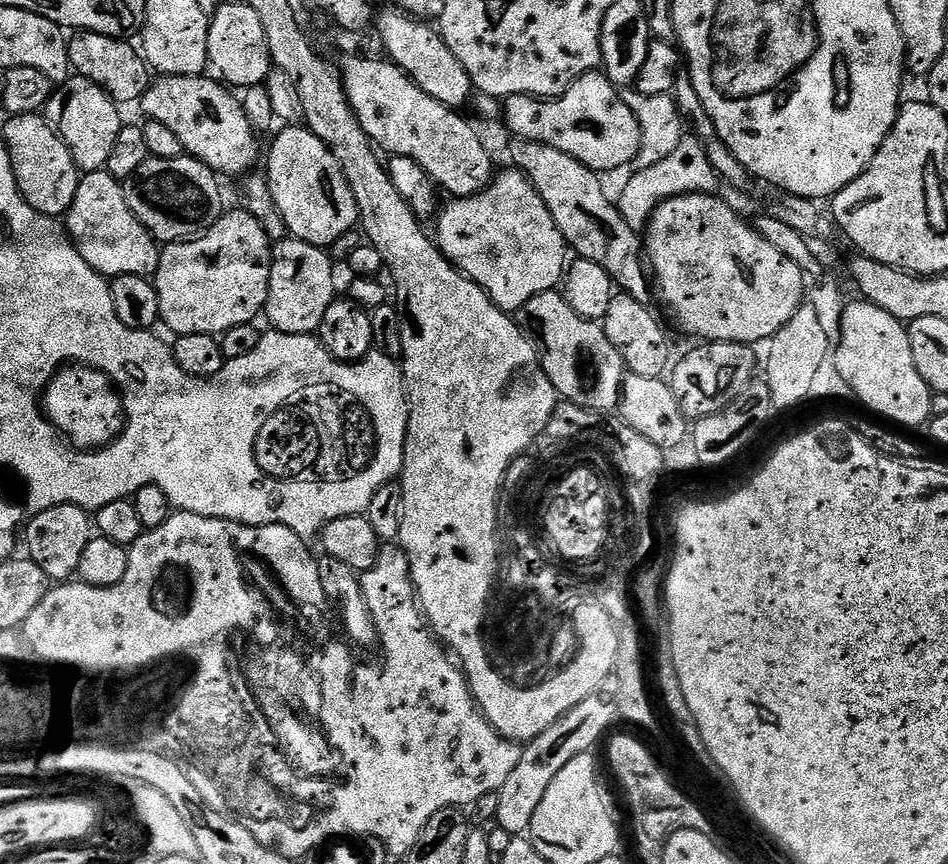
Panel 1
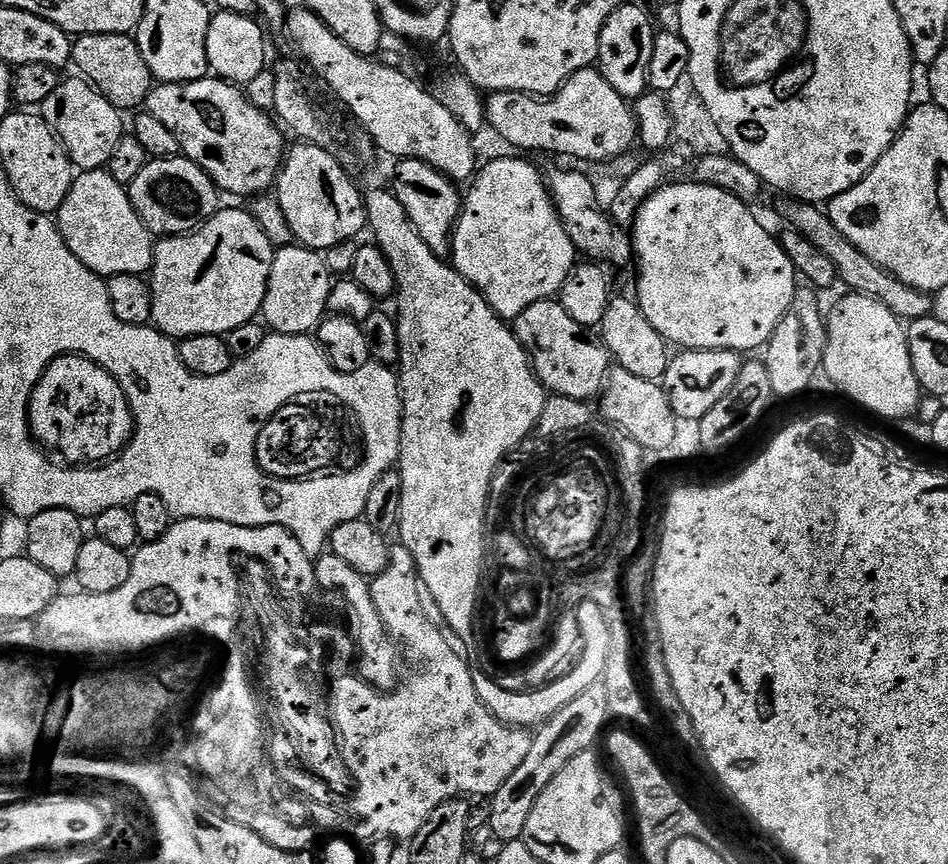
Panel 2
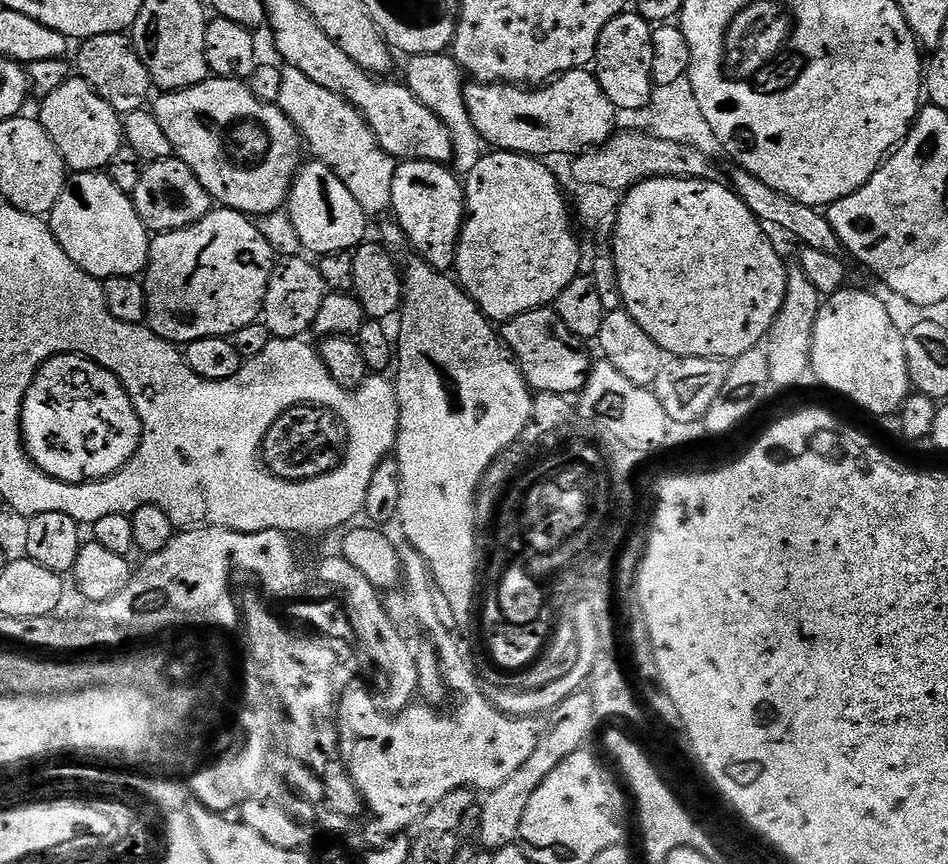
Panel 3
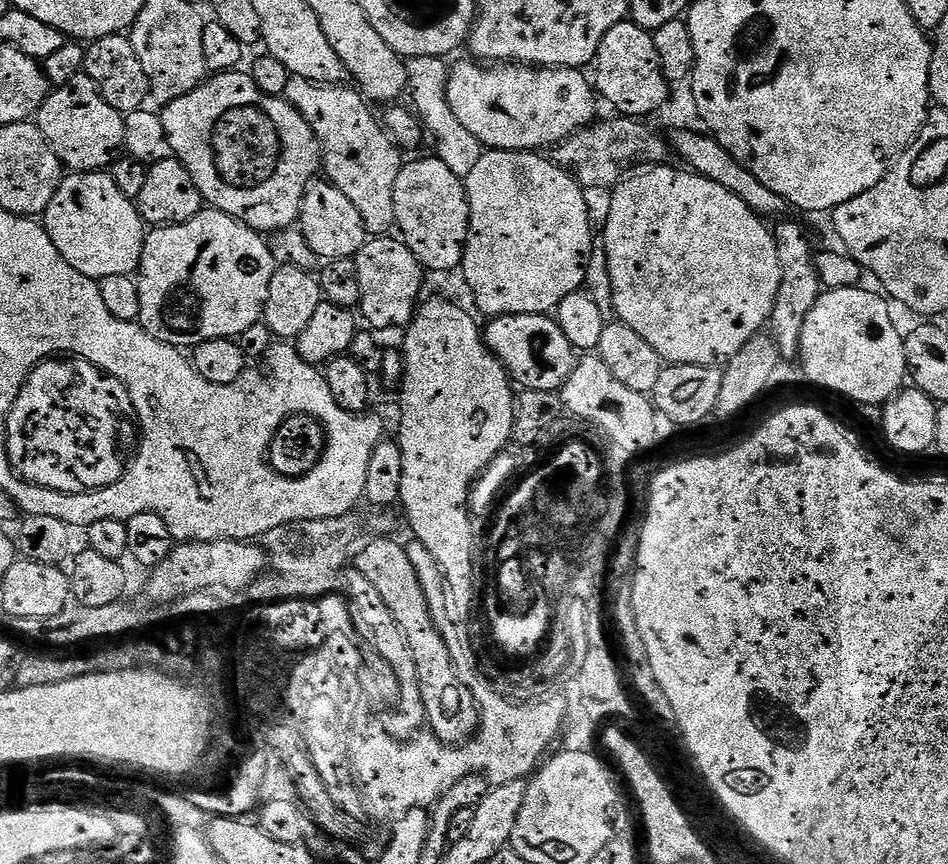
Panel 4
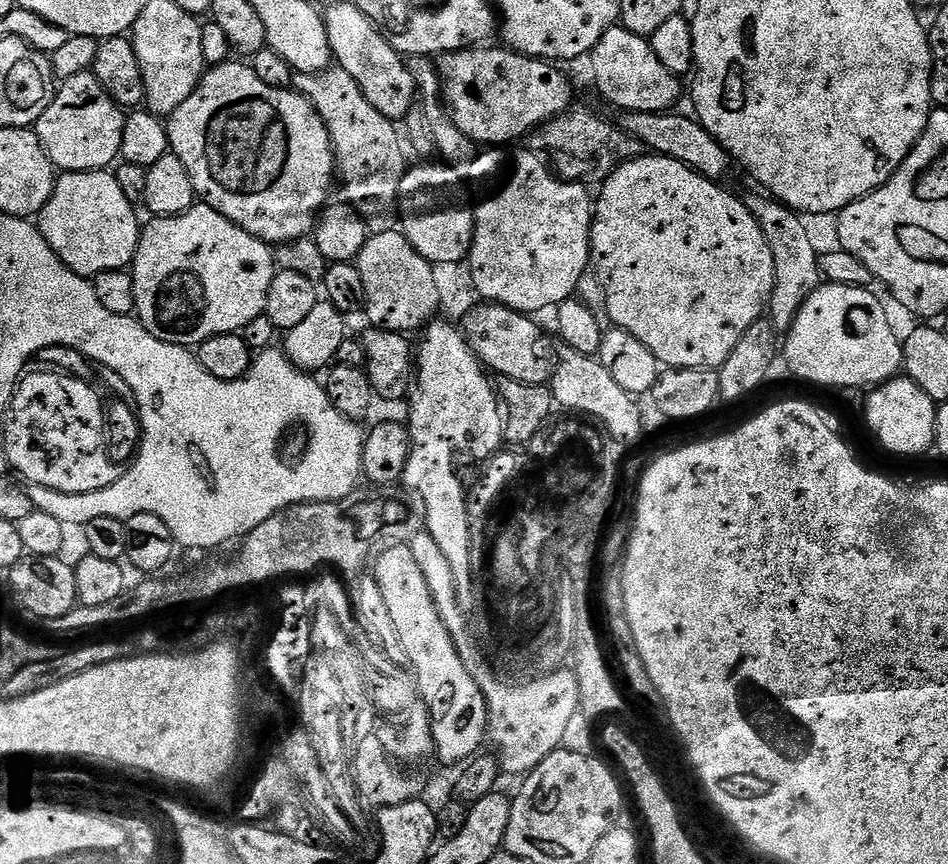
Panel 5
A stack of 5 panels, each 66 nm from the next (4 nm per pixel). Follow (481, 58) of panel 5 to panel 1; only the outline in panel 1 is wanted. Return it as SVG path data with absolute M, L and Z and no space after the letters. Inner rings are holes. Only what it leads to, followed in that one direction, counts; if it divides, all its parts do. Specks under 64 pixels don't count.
M603 71L587 72L578 78L566 90L555 98L541 98L538 96L510 96L502 104L502 121L513 133L517 140L542 142L546 146L554 146L554 150L562 150L562 154L570 154L578 162L582 162L593 172L601 174L604 171L617 169L618 166L631 164L642 142L638 118L633 110L626 106L620 97L617 85L611 84Z

